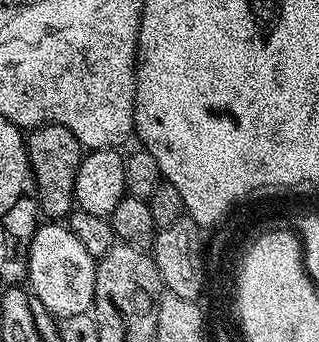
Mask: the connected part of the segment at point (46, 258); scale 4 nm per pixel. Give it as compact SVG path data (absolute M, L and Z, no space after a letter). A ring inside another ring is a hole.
M42 222L34 231L28 250L28 289L59 321L72 318L72 314L84 314L94 307L96 290L96 261L76 234L62 222Z

